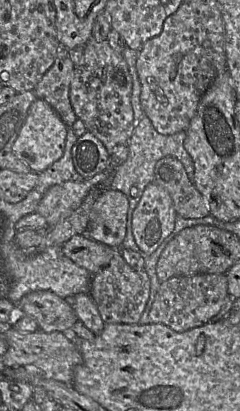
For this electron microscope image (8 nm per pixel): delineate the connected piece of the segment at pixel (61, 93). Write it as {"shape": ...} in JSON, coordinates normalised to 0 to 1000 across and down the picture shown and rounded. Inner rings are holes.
{"shape":[[[254,112],[221,158],[142,217],[146,234],[192,246],[279,309],[300,309],[325,290],[292,246],[292,204],[308,163],[288,119]]]}

